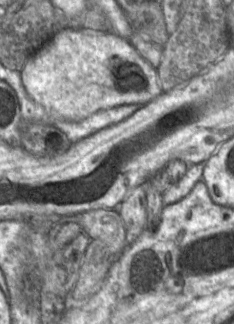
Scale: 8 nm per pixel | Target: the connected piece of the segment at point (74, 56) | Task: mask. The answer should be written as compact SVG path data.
M62 29L48 39L20 71L29 96L55 119L81 121L98 110L124 104L145 105L163 91L157 69L113 32Z

